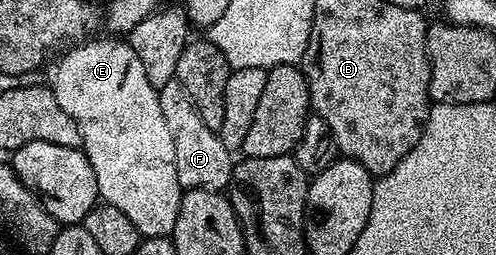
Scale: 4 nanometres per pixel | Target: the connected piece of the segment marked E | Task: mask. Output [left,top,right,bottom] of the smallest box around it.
[51,37,183,237]

